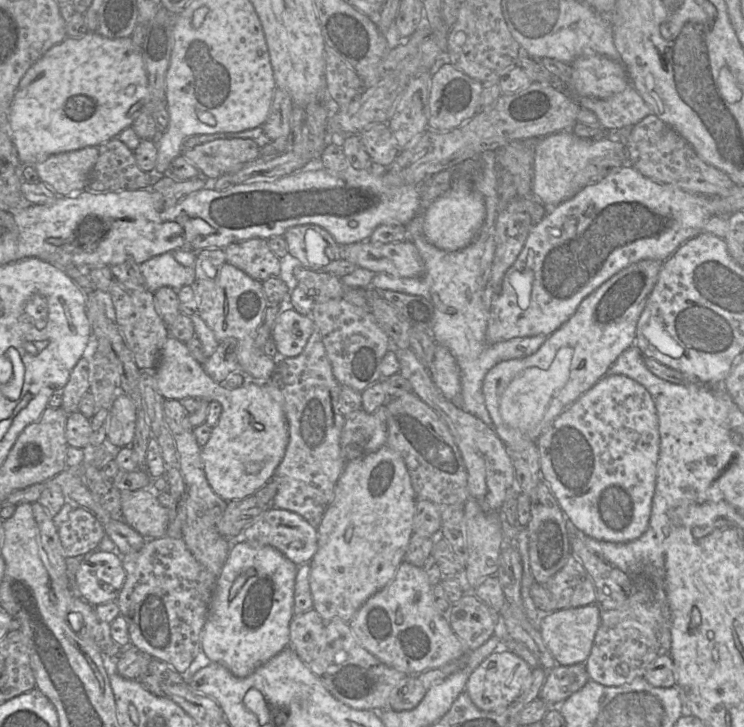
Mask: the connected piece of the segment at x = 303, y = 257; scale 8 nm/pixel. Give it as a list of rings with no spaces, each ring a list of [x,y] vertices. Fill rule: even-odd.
[[[293,226],[285,231],[283,238],[288,254],[310,270],[320,271],[331,262],[341,259],[341,246],[319,226]]]

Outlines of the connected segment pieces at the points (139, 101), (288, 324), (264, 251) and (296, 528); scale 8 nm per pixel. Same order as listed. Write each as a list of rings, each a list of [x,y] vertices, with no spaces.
[[[93,32],[81,38],[67,37],[48,50],[24,75],[10,106],[10,126],[18,159],[36,164],[58,153],[98,147],[132,127],[141,114],[150,115],[160,132],[169,122],[164,101],[154,97],[139,48],[131,37],[110,39]]]
[[[291,307],[280,312],[272,330],[280,357],[293,358],[300,355],[314,328],[310,316],[301,315]]]
[[[253,238],[232,243],[225,249],[226,262],[246,273],[251,278],[264,282],[279,277],[281,259],[262,238]]]
[[[269,507],[255,522],[247,526],[241,533],[240,540],[259,546],[270,546],[296,566],[309,564],[318,549],[317,529],[299,515],[273,507]]]

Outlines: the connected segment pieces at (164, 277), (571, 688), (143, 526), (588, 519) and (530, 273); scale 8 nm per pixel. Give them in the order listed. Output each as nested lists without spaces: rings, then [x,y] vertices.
[[[171,252],[155,256],[139,265],[145,279],[145,287],[154,292],[161,287],[179,290],[184,286],[192,286],[196,279],[193,266],[178,263]]]
[[[585,663],[557,665],[547,672],[539,697],[549,706],[560,705],[589,680]]]
[[[147,489],[121,492],[123,520],[145,539],[159,539],[166,536],[169,523],[169,509],[163,507]]]
[[[605,375],[563,411],[535,442],[540,456],[542,480],[548,484],[567,520],[587,536],[608,542],[624,543],[639,538],[648,528],[652,499],[656,486],[657,462],[660,452],[658,415],[649,392],[638,382],[624,375]]]
[[[625,164],[617,172],[607,176],[595,184],[587,185],[572,198],[549,209],[546,216],[532,226],[524,247],[517,256],[515,262],[505,273],[499,291],[493,296],[486,329],[487,342],[493,344],[516,337],[530,337],[537,335],[549,336],[576,312],[579,304],[584,298],[590,295],[619,271],[640,260],[666,261],[683,243],[703,232],[706,222],[712,216],[709,211],[709,202],[711,197],[712,196],[690,193],[670,184],[655,182],[643,176],[631,165]]]

